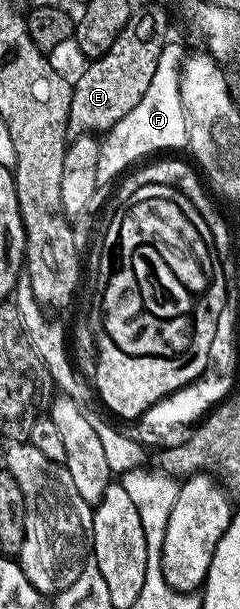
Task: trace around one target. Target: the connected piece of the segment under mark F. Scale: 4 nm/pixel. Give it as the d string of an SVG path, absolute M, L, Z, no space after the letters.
M166 41L162 53L159 54L154 77L144 91L143 98L134 110L121 118L102 139L98 169L95 173L98 187L105 188L105 185L113 181L127 166L143 156L159 150L184 149L188 145L186 120L183 118L182 98L179 94L180 68L184 57L185 50L179 43Z

